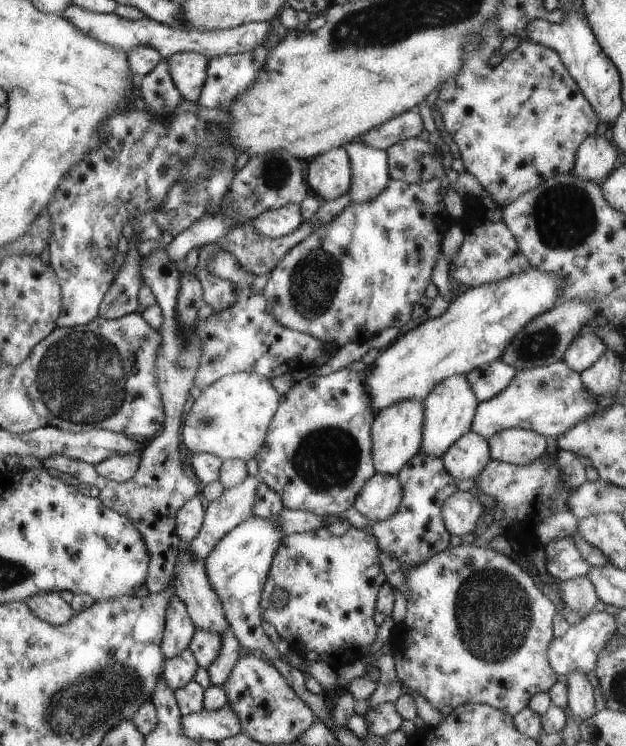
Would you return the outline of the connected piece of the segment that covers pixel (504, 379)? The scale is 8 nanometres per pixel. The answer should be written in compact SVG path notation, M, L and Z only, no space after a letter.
M497 359L470 370L465 380L471 386L477 402L483 402L499 394L515 374L517 370L513 366L507 366L503 360Z

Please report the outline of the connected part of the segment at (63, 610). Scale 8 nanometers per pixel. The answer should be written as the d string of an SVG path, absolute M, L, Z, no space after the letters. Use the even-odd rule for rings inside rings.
M41 592L23 600L27 608L42 621L59 626L65 624L75 611L57 592Z

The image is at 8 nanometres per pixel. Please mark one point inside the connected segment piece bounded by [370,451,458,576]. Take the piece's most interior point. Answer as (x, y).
(414, 532)

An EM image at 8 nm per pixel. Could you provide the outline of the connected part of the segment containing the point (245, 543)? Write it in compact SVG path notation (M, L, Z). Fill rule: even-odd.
M251 516L225 533L225 536L222 536L221 540L213 545L211 552L202 560L203 566L205 566L209 586L217 594L217 598L223 606L228 626L233 631L233 636L237 638L239 644L245 650L255 650L255 652L265 654L265 658L271 662L271 666L274 666L275 670L283 675L287 684L291 686L291 690L299 696L299 700L303 700L314 716L320 719L325 727L331 729L331 714L327 709L323 694L314 695L309 693L305 689L307 675L299 669L281 662L279 651L274 645L274 636L264 625L261 610L259 610L261 589L269 566L271 566L271 558L275 554L275 548L279 544L279 540L283 537L283 534L279 534L279 528L275 526L273 520Z

